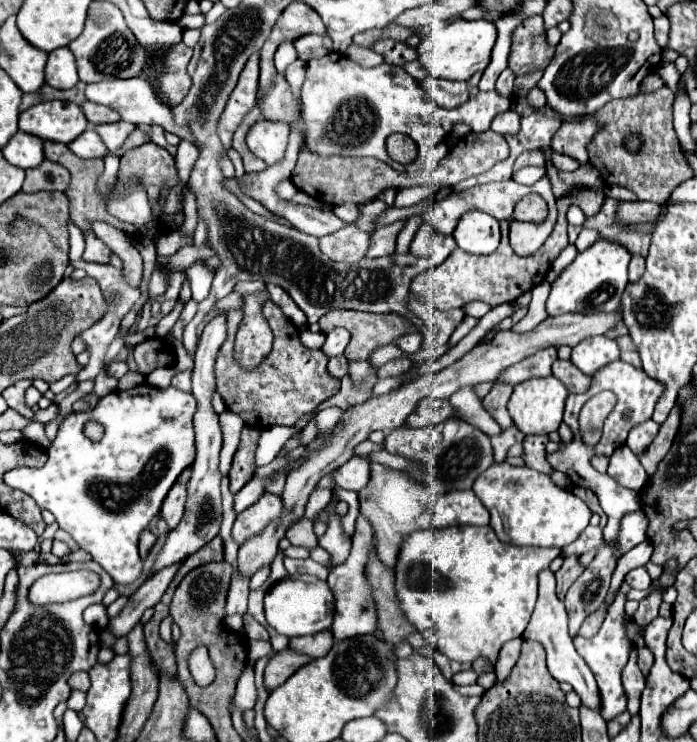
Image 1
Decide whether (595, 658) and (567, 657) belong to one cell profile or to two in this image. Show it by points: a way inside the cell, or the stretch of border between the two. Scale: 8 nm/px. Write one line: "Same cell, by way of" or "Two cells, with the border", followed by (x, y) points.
Two cells, with the border (573, 638), (576, 651), (584, 659), (586, 665), (590, 667), (596, 678), (602, 701), (601, 714)

